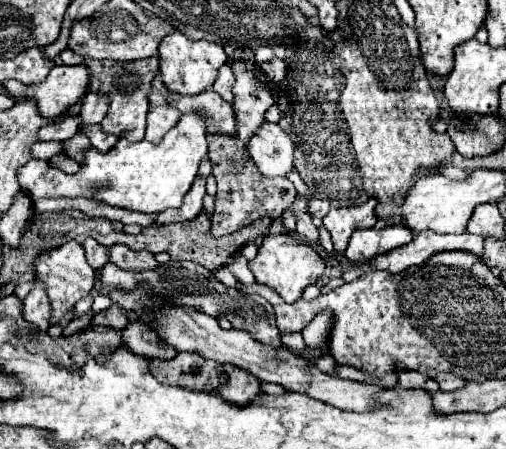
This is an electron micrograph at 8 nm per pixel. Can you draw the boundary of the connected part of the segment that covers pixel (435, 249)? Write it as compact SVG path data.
M422 231L408 245L394 249L390 255L382 255L382 259L376 259L370 265L376 269L386 269L390 273L398 273L410 265L422 265L432 255L442 253L442 251L470 251L470 253L482 257L484 237L472 235L468 231L464 231L460 235Z

